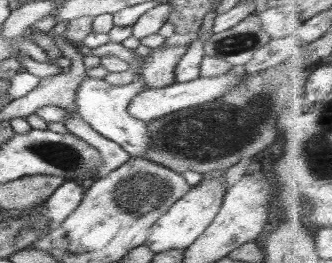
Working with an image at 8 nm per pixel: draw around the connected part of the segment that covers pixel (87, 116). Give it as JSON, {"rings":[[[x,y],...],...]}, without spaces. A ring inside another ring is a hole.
{"rings":[[[137,65],[135,81],[131,85],[111,86],[104,80],[86,77],[81,82],[81,86],[77,87],[77,94],[75,95],[75,104],[77,104],[79,117],[91,129],[121,146],[131,158],[143,158],[143,154],[151,148],[152,141],[149,133],[147,133],[147,124],[139,121],[139,119],[135,119],[135,117],[131,117],[127,113],[127,105],[131,104],[135,94],[139,94],[139,92],[145,89],[144,77],[139,72],[140,68],[141,65]]]}

